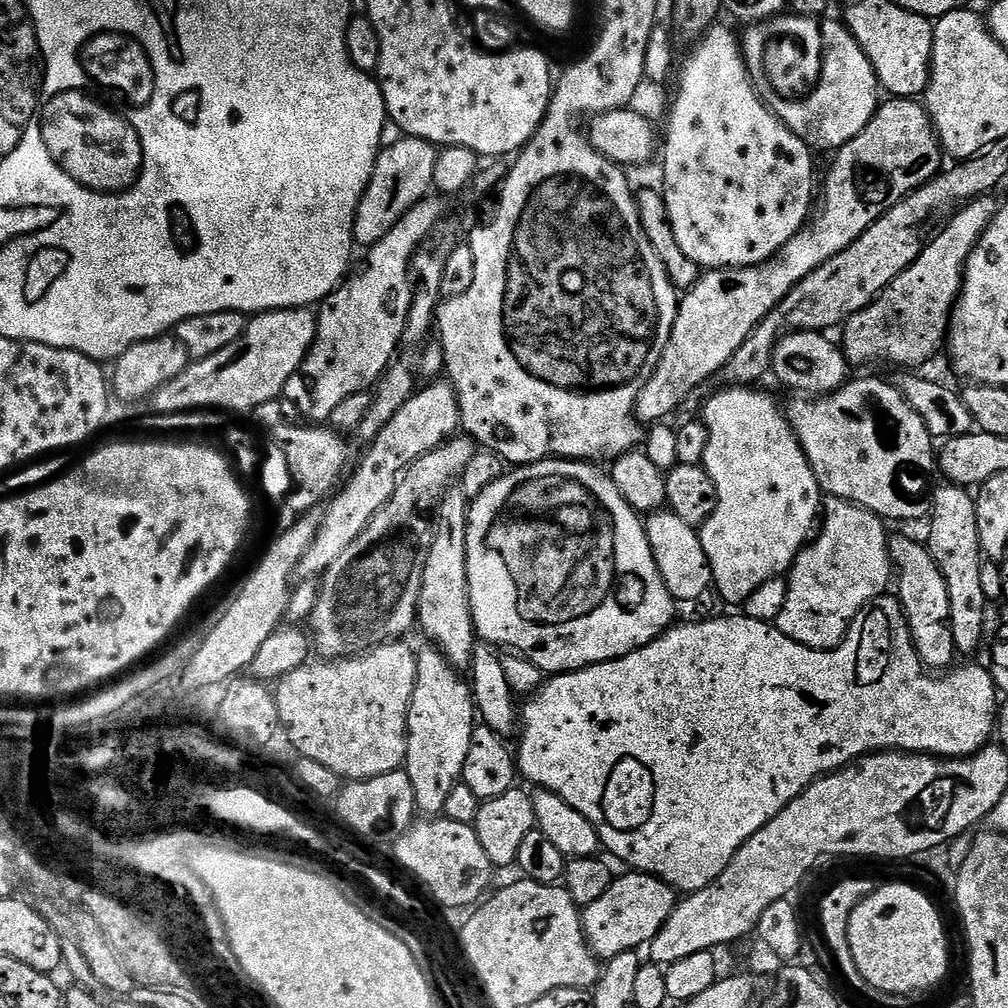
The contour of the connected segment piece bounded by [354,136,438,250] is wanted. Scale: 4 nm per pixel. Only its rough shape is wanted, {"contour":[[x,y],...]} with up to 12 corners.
{"contour":[[437,145],[381,151],[356,211],[367,250],[433,191]]}

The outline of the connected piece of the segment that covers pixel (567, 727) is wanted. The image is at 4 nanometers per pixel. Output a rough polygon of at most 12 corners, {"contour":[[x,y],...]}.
{"contour":[[895,595],[823,652],[673,623],[545,679],[518,772],[710,886],[821,776],[989,747]]}

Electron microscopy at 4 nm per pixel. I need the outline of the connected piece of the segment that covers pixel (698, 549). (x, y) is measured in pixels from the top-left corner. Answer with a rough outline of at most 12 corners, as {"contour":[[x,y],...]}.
{"contour":[[667,510],[646,527],[673,600],[713,587],[697,529]]}

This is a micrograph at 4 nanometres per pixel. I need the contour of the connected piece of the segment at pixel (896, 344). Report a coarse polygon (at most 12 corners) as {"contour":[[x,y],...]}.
{"contour":[[961,207],[843,325],[849,365],[943,349],[964,268],[998,211]]}

